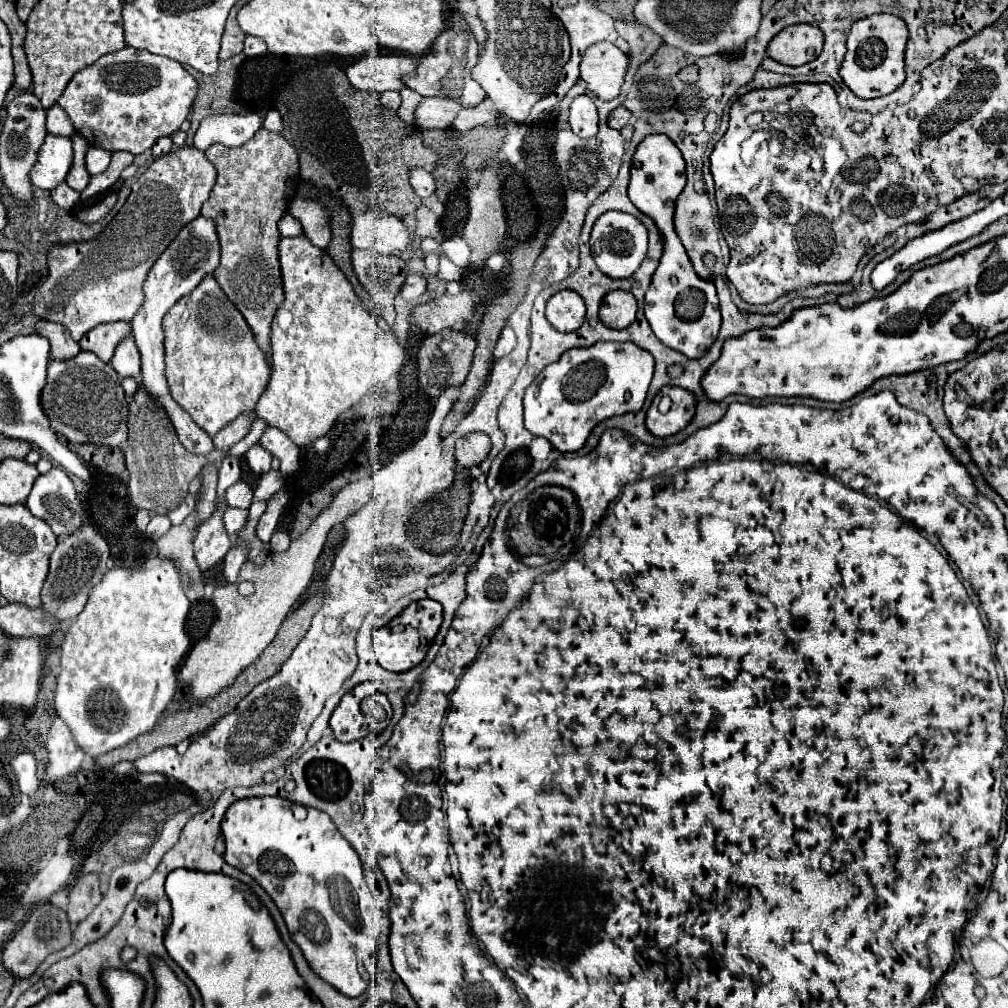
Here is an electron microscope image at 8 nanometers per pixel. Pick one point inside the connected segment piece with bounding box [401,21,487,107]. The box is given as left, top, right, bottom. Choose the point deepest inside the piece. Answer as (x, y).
(445, 71)

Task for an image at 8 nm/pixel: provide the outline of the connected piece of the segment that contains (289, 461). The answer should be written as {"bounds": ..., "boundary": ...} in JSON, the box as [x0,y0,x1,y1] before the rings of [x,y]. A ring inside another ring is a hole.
{"bounds":[257,427,299,477],"boundary":[[[265,427],[263,435],[257,441],[263,449],[267,449],[273,457],[281,461],[281,475],[289,477],[299,467],[299,447],[283,433],[273,427]]]}

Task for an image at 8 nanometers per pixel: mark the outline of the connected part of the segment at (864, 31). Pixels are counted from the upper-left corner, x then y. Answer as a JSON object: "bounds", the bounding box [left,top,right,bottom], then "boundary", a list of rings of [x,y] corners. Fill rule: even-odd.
{"bounds":[839,15,909,99],"boundary":[[[873,15],[865,21],[853,23],[847,37],[847,53],[839,75],[843,83],[861,99],[875,99],[893,93],[905,81],[905,45],[909,31],[899,17],[893,15]]]}

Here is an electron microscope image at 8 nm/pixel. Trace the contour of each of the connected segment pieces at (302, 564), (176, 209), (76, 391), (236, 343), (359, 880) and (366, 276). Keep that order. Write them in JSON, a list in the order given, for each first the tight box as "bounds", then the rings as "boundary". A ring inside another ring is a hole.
[{"bounds":[181,479,371,703],"boundary":[[[363,479],[357,483],[345,485],[329,503],[327,509],[319,513],[319,517],[309,525],[309,529],[299,537],[293,539],[289,549],[283,553],[269,553],[263,565],[255,565],[247,561],[241,567],[239,579],[251,581],[255,585],[255,593],[251,597],[241,597],[237,593],[239,583],[231,585],[219,585],[213,591],[213,605],[217,609],[217,619],[209,633],[193,645],[189,651],[185,665],[181,667],[181,679],[185,685],[189,685],[187,701],[201,703],[217,691],[223,691],[237,679],[237,675],[253,663],[263,649],[273,641],[273,637],[279,631],[279,625],[295,605],[295,601],[301,597],[301,593],[307,589],[307,585],[313,579],[317,557],[325,545],[327,533],[333,525],[343,523],[349,515],[359,511],[359,507],[369,499],[371,491],[371,479]]]},{"bounds":[31,147,217,341],"boundary":[[[181,147],[175,149],[163,157],[157,157],[149,169],[135,179],[133,191],[127,197],[121,211],[113,217],[113,221],[101,231],[95,239],[87,243],[65,243],[65,245],[53,245],[47,253],[47,267],[49,275],[39,285],[35,293],[35,301],[31,307],[31,313],[39,319],[61,323],[71,331],[71,337],[79,341],[87,331],[101,323],[113,323],[113,321],[131,321],[139,307],[145,301],[143,293],[143,281],[159,255],[169,247],[169,243],[179,235],[179,231],[199,217],[201,205],[209,199],[209,193],[215,185],[217,169],[209,163],[203,151],[195,147]]]},{"bounds":[43,351,127,447],"boundary":[[[81,351],[77,357],[69,359],[69,363],[49,363],[43,405],[45,413],[51,417],[51,427],[73,443],[121,447],[127,439],[127,399],[119,375],[109,363],[101,363],[93,353]]]},{"bounds":[165,275,271,435],"boundary":[[[207,275],[189,295],[181,297],[165,315],[165,377],[171,391],[171,397],[191,415],[191,419],[205,429],[209,435],[215,435],[237,415],[251,411],[257,405],[257,399],[267,387],[271,369],[265,361],[265,353],[257,349],[253,333],[245,323],[237,307],[227,299],[213,275]]]},{"bounds":[221,797,381,997],"boundary":[[[281,797],[235,801],[221,821],[227,845],[223,857],[251,875],[275,901],[309,967],[339,993],[359,997],[367,989],[359,967],[371,965],[381,935],[377,913],[371,911],[373,897],[363,877],[361,859],[327,813],[309,807],[307,817],[297,821],[291,809],[293,803]],[[327,885],[333,885],[335,903]]]},{"bounds":[351,251,407,319],"boundary":[[[353,251],[351,263],[359,283],[369,291],[385,319],[393,319],[393,299],[401,289],[407,265],[393,255],[377,255],[375,251]]]}]

